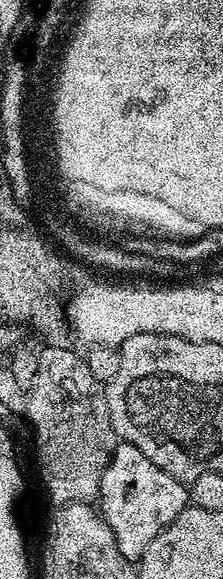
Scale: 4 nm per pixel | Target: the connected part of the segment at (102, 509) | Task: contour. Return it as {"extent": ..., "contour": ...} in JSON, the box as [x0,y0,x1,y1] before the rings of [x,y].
{"extent":[97,441,188,561],"contour":[[[120,441],[115,446],[113,457],[105,469],[105,477],[101,477],[97,510],[109,525],[109,529],[113,529],[113,537],[117,541],[117,549],[121,549],[121,557],[138,561],[145,553],[149,541],[153,541],[153,537],[157,537],[157,533],[165,530],[188,505],[188,488],[179,480],[169,477],[169,473],[165,473],[165,469],[157,469],[157,465],[153,465],[153,461],[149,461],[149,457],[145,457],[145,453],[141,453],[141,449],[137,449],[137,445],[129,445]]]}

